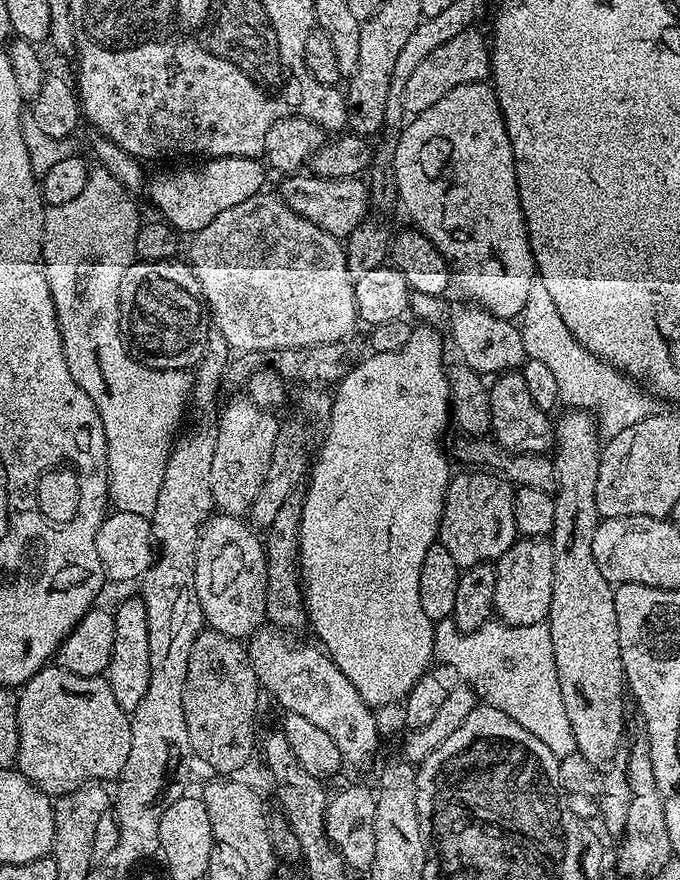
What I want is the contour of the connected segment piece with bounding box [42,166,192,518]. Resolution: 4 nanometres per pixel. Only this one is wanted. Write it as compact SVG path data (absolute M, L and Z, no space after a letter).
M89 167L86 190L78 194L74 202L45 211L42 263L57 310L66 366L70 366L74 382L86 390L102 420L108 451L109 503L117 511L150 518L158 502L158 490L162 490L162 474L168 461L170 441L177 431L176 423L192 395L192 376L185 370L147 368L130 354L120 330L120 287L126 270L130 270L136 260L134 238L138 238L142 223L142 216L136 213L136 204L131 199L135 200L104 168Z

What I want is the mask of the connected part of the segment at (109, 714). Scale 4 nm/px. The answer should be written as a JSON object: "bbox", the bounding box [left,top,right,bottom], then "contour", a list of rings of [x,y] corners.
{"bbox":[15,666,132,798],"contour":[[[45,666],[19,689],[16,714],[18,754],[15,767],[49,798],[64,796],[83,784],[115,781],[122,766],[126,766],[126,758],[130,758],[132,721],[129,713],[118,706],[114,694],[110,694],[110,686],[104,676],[79,676],[55,666]]]}

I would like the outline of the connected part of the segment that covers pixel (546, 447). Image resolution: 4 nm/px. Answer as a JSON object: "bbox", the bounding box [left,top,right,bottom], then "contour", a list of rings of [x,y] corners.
{"bbox":[488,371,556,454],"contour":[[[523,371],[500,373],[491,381],[488,397],[492,415],[491,435],[505,453],[548,454],[553,451],[556,443],[553,417],[542,411],[534,402],[534,398],[530,398],[530,390],[526,390]]]}

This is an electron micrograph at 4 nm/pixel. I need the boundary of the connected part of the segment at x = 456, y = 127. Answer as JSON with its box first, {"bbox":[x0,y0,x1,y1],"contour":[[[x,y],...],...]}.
{"bbox":[393,82,538,320],"contour":[[[484,82],[463,84],[454,90],[450,90],[450,94],[438,98],[438,102],[434,102],[434,106],[415,113],[405,123],[400,134],[397,152],[394,154],[393,170],[396,172],[398,200],[401,205],[404,203],[404,208],[408,211],[409,218],[412,219],[409,221],[419,228],[426,238],[430,238],[430,242],[434,242],[434,246],[442,253],[445,260],[450,262],[451,271],[458,274],[458,276],[460,272],[461,278],[464,279],[465,290],[473,296],[469,297],[479,307],[485,308],[490,314],[500,316],[504,320],[519,317],[526,306],[526,298],[530,298],[530,286],[537,283],[538,277],[536,275],[536,263],[532,257],[530,242],[528,241],[528,227],[524,221],[524,211],[520,205],[520,195],[516,185],[512,143],[506,134],[504,116],[500,112],[500,104],[496,100],[495,91]]]}

